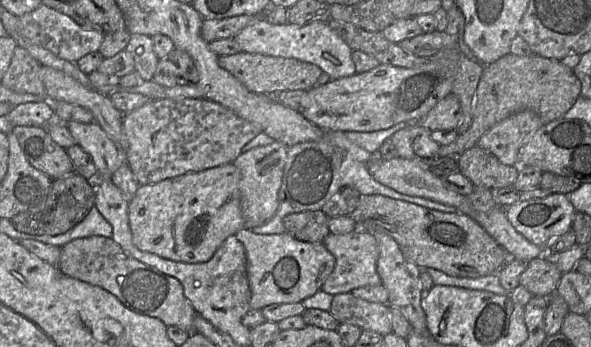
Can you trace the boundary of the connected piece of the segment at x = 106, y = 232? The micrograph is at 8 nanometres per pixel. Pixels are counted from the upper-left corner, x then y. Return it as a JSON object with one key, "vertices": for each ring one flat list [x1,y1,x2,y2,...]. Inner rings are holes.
{"vertices":[[95,206,79,224,66,233,56,236,48,236,30,235,21,232,22,235,31,238,30,240,42,241,42,243,60,248,74,239,89,236,112,237,112,233,113,229,111,224,101,215]]}

